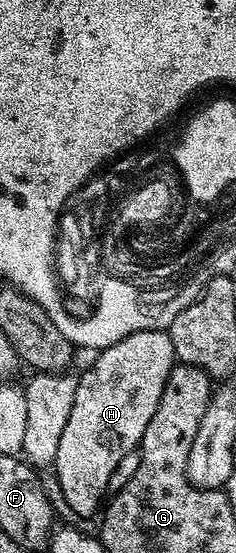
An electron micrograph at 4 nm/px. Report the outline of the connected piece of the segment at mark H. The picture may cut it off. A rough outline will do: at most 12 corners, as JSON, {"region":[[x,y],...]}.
{"region":[[167,330],[101,350],[54,464],[78,518],[139,448],[177,363]]}

